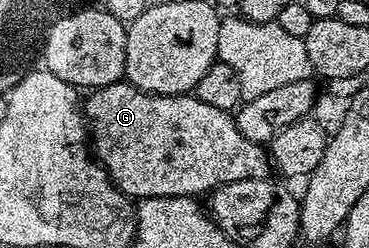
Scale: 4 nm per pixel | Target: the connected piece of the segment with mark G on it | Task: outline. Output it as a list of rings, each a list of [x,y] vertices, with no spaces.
[[[127,80],[112,82],[109,86],[101,86],[93,89],[88,99],[83,99],[82,114],[90,123],[90,130],[96,133],[96,150],[94,146],[94,157],[106,173],[110,180],[118,187],[130,200],[142,198],[191,198],[193,196],[207,195],[215,188],[226,185],[228,182],[246,180],[247,178],[263,178],[270,170],[270,154],[261,143],[254,140],[246,140],[242,132],[236,126],[235,117],[229,111],[222,108],[210,108],[210,104],[202,104],[191,93],[187,94],[151,94],[149,90],[140,90]]]

